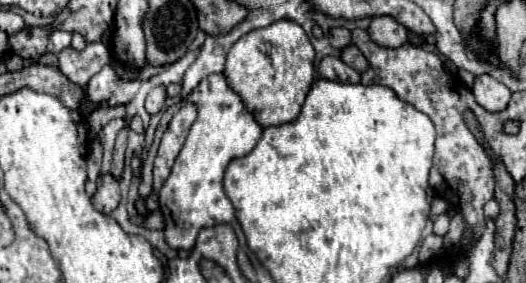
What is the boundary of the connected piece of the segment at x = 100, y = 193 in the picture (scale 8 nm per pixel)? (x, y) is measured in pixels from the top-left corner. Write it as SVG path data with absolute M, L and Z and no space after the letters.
M112 174L100 176L100 178L96 180L96 186L98 186L98 190L96 190L94 198L92 198L94 208L96 208L98 212L102 212L102 214L108 216L108 214L112 214L112 212L118 208L118 204L120 204L120 186L118 186L118 182L114 180Z

